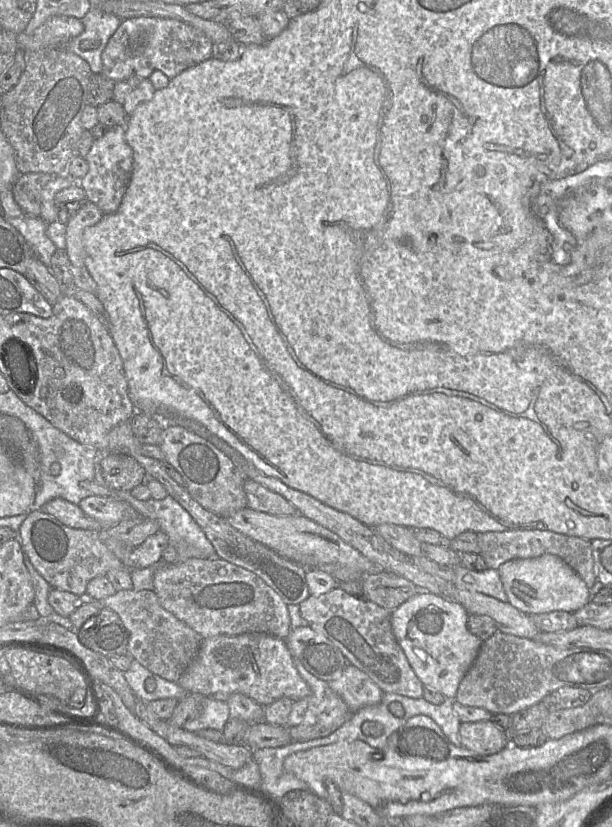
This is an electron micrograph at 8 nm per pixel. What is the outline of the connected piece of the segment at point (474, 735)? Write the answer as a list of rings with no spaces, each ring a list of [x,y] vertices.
[[[490,720],[461,723],[459,736],[462,747],[483,756],[495,754],[510,743],[508,731],[498,728]]]

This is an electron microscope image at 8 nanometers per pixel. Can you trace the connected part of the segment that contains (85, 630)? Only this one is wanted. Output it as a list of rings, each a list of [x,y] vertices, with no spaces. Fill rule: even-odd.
[[[103,607],[97,616],[89,619],[78,630],[77,636],[84,646],[104,656],[130,655],[129,631],[119,615],[106,607]]]

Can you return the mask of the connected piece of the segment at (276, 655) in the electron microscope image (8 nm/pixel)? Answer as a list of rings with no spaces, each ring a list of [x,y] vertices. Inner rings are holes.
[[[218,635],[204,639],[196,657],[182,673],[177,684],[188,693],[200,693],[225,701],[232,693],[242,693],[262,706],[282,697],[297,701],[309,696],[311,689],[300,676],[294,660],[286,640],[273,635]]]

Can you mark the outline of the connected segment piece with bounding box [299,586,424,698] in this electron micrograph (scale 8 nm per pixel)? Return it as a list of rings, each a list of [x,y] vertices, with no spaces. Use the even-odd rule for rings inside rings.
[[[339,586],[319,596],[311,595],[299,605],[304,625],[308,624],[315,631],[327,637],[341,650],[348,659],[349,664],[365,672],[383,692],[400,694],[410,698],[423,697],[424,685],[415,674],[394,635],[391,610],[383,608],[367,599],[356,598]]]

